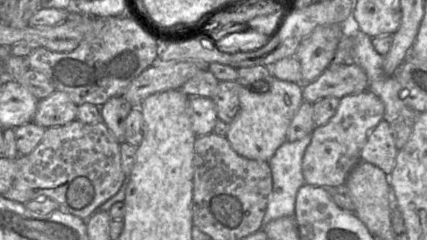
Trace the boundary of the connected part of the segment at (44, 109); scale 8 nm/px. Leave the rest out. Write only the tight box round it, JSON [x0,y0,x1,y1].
[33,91,78,128]

